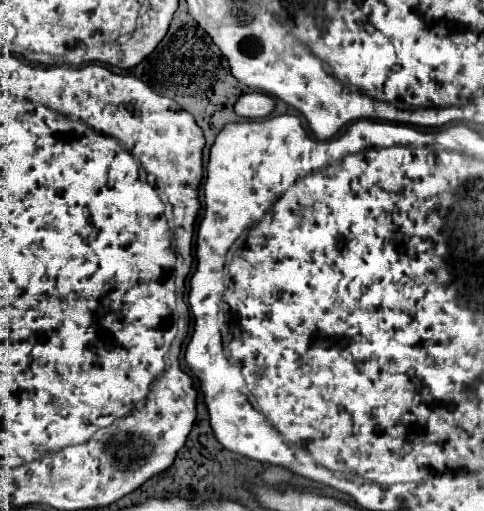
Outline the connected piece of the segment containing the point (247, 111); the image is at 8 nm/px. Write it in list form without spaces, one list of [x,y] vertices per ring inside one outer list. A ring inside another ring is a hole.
[[[246,93],[236,101],[236,113],[244,119],[262,119],[274,109],[274,99],[264,93]]]

